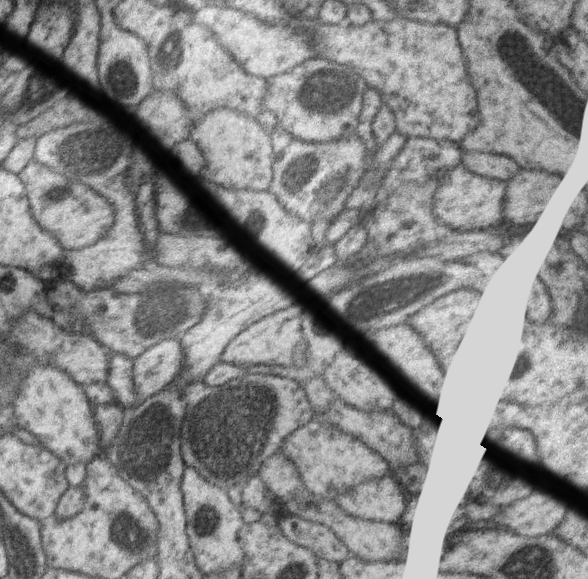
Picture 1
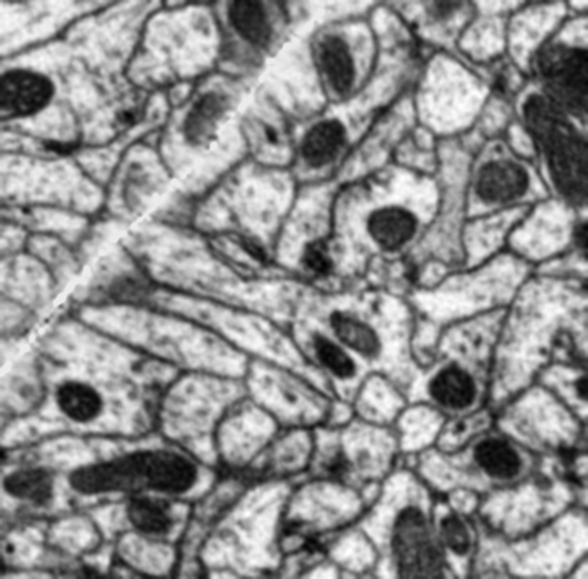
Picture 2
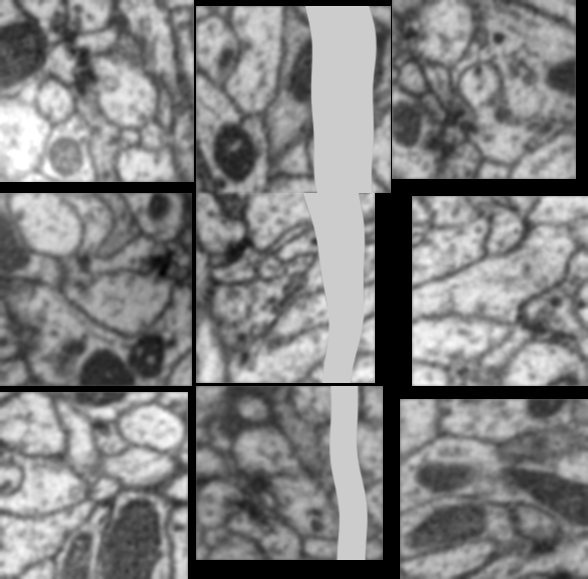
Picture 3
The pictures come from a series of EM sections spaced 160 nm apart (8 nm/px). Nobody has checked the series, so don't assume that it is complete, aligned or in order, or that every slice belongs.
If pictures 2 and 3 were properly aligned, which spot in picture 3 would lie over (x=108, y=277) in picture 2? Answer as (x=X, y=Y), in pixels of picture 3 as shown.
(x=499, y=279)

